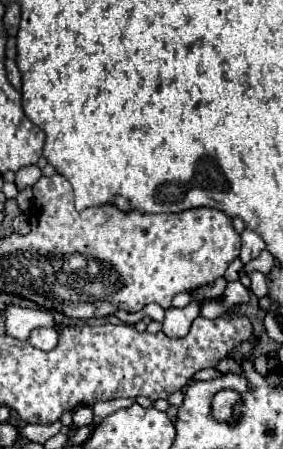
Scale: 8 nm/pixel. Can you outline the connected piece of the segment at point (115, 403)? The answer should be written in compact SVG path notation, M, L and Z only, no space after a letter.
M114 398L114 400L108 400L108 402L96 402L92 406L92 410L94 410L94 424L98 424L102 418L114 414L120 408L130 408L134 402L136 402L134 398Z

